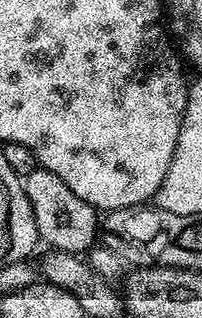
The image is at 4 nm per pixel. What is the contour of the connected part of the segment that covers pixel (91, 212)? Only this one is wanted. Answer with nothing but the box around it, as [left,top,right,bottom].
[22,168,101,254]

